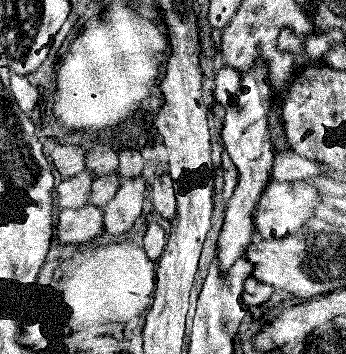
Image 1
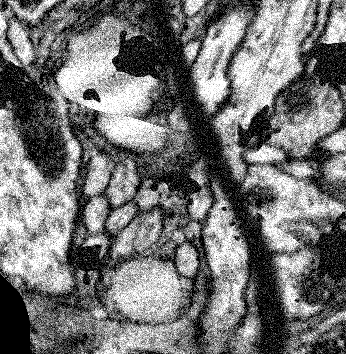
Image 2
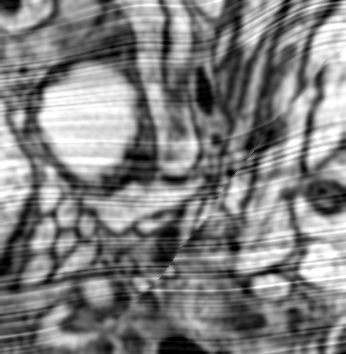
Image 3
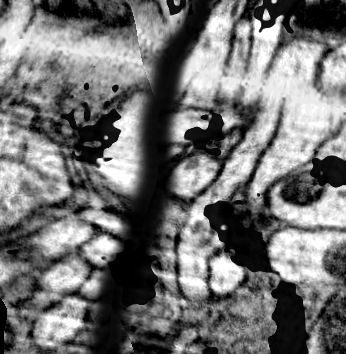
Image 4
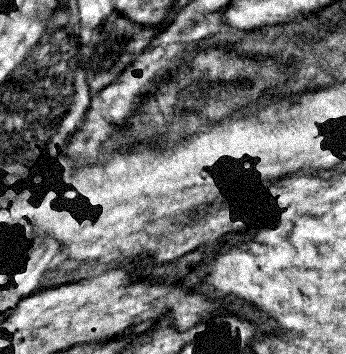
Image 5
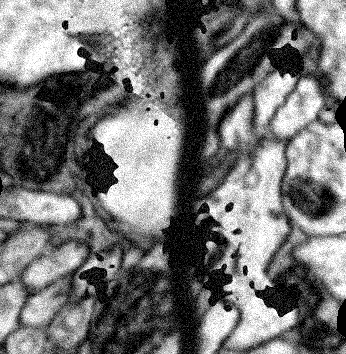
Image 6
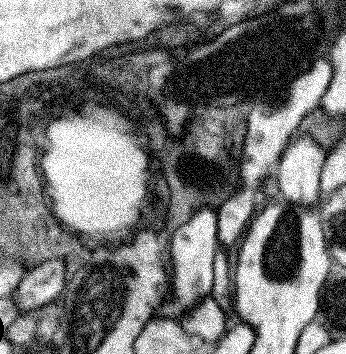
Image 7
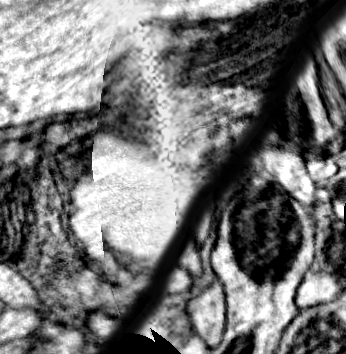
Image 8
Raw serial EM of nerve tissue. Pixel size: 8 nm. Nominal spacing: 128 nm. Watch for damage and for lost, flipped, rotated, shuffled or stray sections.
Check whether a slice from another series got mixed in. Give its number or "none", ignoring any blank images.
5

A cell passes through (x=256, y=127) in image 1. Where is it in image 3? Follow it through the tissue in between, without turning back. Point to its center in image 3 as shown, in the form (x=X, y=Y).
(x=261, y=10)

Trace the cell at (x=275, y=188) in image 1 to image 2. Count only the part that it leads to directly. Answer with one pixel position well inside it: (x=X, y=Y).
(x=269, y=197)

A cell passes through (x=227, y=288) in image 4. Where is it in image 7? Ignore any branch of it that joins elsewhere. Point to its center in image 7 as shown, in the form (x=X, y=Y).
(x=233, y=351)

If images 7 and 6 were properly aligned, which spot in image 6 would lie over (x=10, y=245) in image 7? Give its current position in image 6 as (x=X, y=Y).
(x=53, y=249)

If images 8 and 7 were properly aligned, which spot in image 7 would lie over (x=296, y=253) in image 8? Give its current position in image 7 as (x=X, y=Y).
(x=309, y=298)

